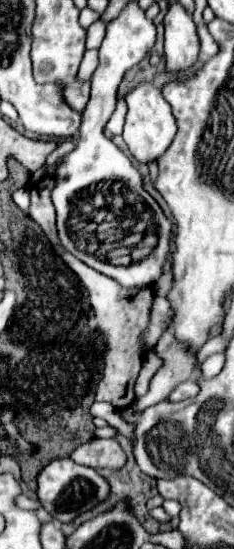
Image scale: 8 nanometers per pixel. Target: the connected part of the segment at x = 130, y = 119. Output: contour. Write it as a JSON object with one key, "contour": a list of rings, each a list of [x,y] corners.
{"contour":[[[141,82],[133,92],[125,96],[125,102],[129,106],[127,110],[127,122],[123,130],[123,140],[127,142],[127,148],[131,156],[139,164],[149,164],[165,154],[169,144],[175,138],[177,132],[177,122],[169,110],[169,104],[161,96],[161,92],[151,84],[151,82]]]}

